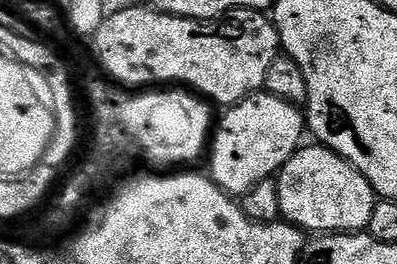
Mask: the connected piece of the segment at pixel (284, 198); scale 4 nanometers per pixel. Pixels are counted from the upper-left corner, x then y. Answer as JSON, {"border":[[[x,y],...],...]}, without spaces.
{"border":[[[323,145],[301,146],[275,180],[281,216],[309,233],[360,233],[367,228],[378,196],[355,165]]]}

